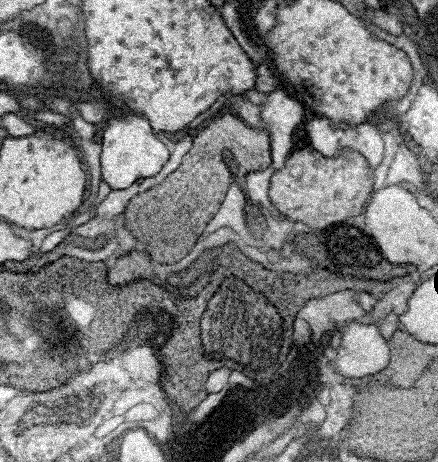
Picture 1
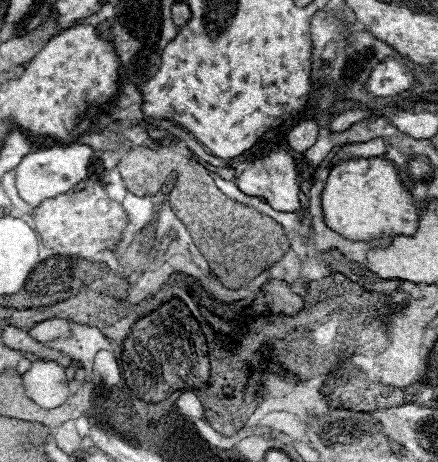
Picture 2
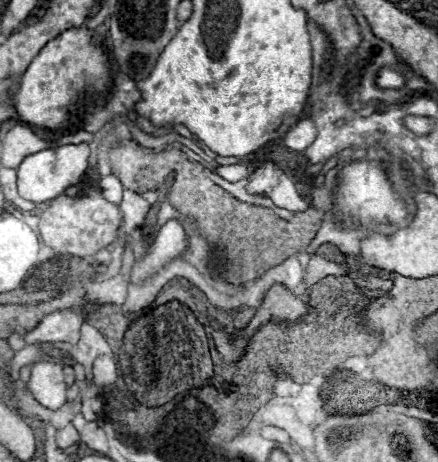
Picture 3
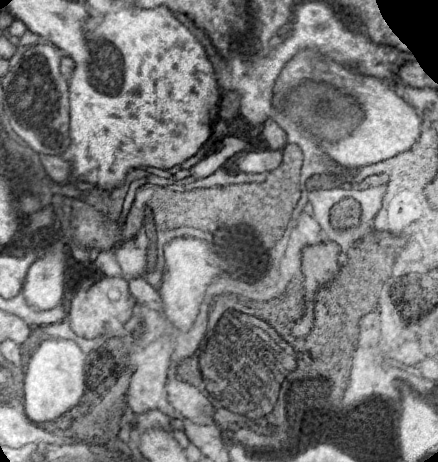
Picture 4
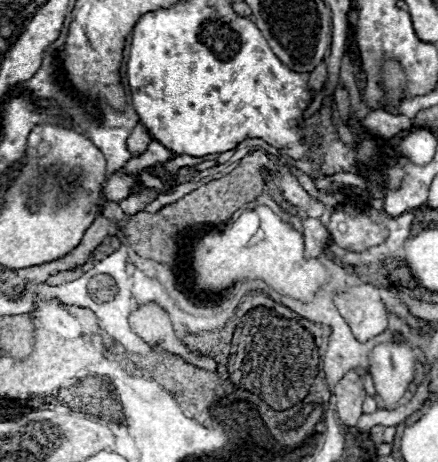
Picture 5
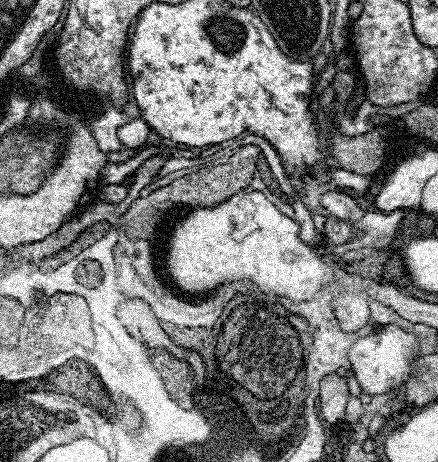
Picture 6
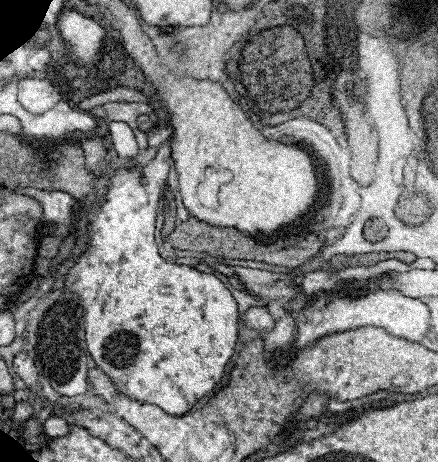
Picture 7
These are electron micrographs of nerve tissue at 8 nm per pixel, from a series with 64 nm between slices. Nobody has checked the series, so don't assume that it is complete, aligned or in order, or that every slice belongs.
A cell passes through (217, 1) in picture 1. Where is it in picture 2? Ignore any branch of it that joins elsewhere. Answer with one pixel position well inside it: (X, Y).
(180, 13)

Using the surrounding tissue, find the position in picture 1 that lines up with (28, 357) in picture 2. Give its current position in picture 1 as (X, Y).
(378, 324)

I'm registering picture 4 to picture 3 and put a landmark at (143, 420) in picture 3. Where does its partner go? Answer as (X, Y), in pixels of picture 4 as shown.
(265, 429)

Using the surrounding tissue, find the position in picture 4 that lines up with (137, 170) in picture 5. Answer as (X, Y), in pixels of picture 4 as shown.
(250, 134)

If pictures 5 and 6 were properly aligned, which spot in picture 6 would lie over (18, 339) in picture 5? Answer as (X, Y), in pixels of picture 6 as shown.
(5, 319)

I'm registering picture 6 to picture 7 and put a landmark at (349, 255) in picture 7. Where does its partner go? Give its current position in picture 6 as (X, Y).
(95, 240)

